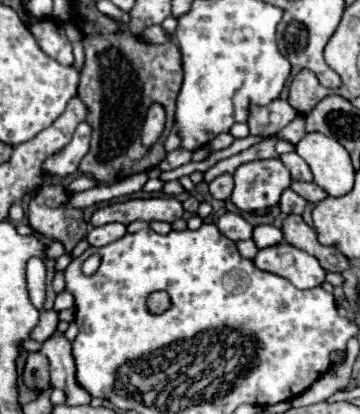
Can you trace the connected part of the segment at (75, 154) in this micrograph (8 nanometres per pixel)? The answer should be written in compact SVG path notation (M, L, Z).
M82 122L78 124L70 144L66 144L66 148L62 148L60 152L56 152L54 156L48 156L42 164L44 174L48 176L56 176L56 178L66 178L70 174L74 174L78 170L80 160L86 156L88 146L90 146L90 124Z

